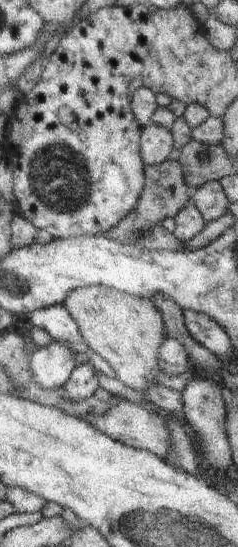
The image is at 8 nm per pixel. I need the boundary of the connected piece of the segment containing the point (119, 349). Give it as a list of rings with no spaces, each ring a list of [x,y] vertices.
[[[93,285],[93,287],[73,291],[64,305],[77,321],[89,346],[109,364],[115,372],[115,378],[119,379],[125,387],[131,387],[133,391],[143,394],[144,391],[149,391],[149,387],[159,385],[157,381],[159,373],[161,374],[159,348],[166,338],[166,331],[161,313],[157,311],[156,305],[150,299],[127,295],[105,285]]]

